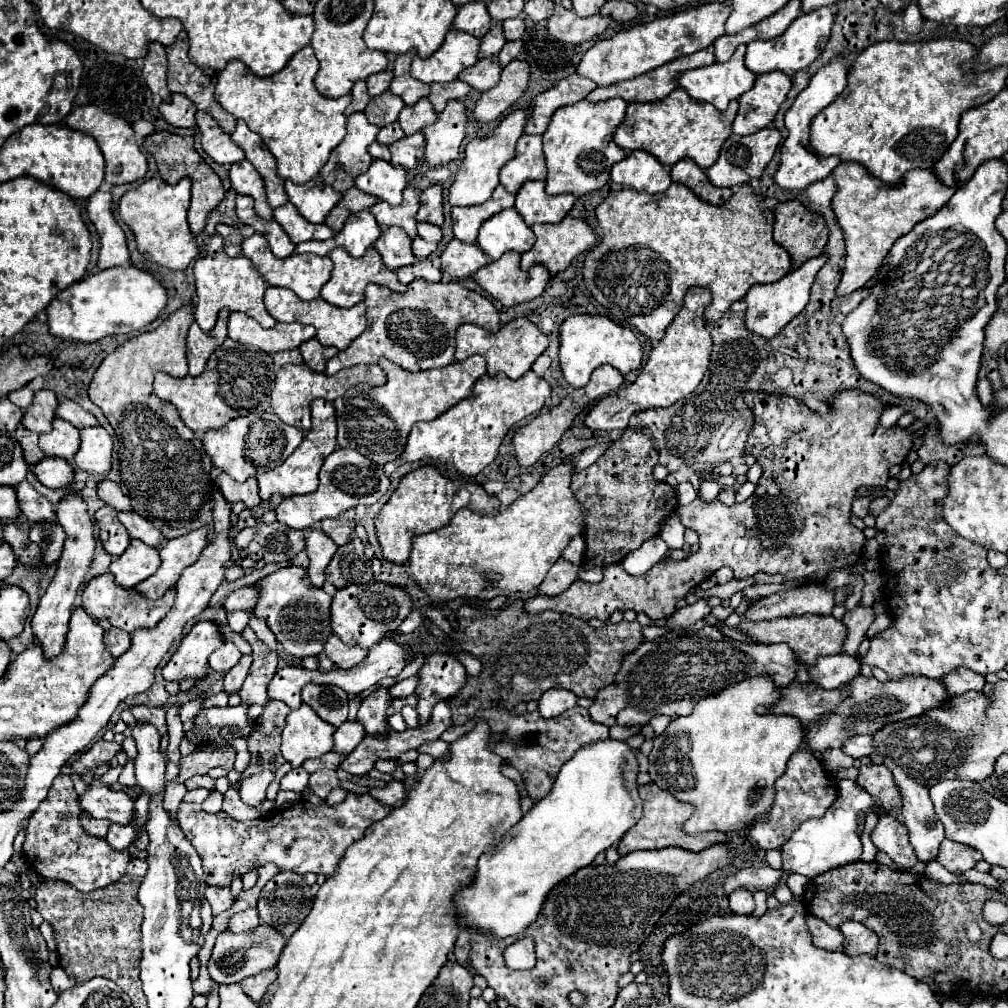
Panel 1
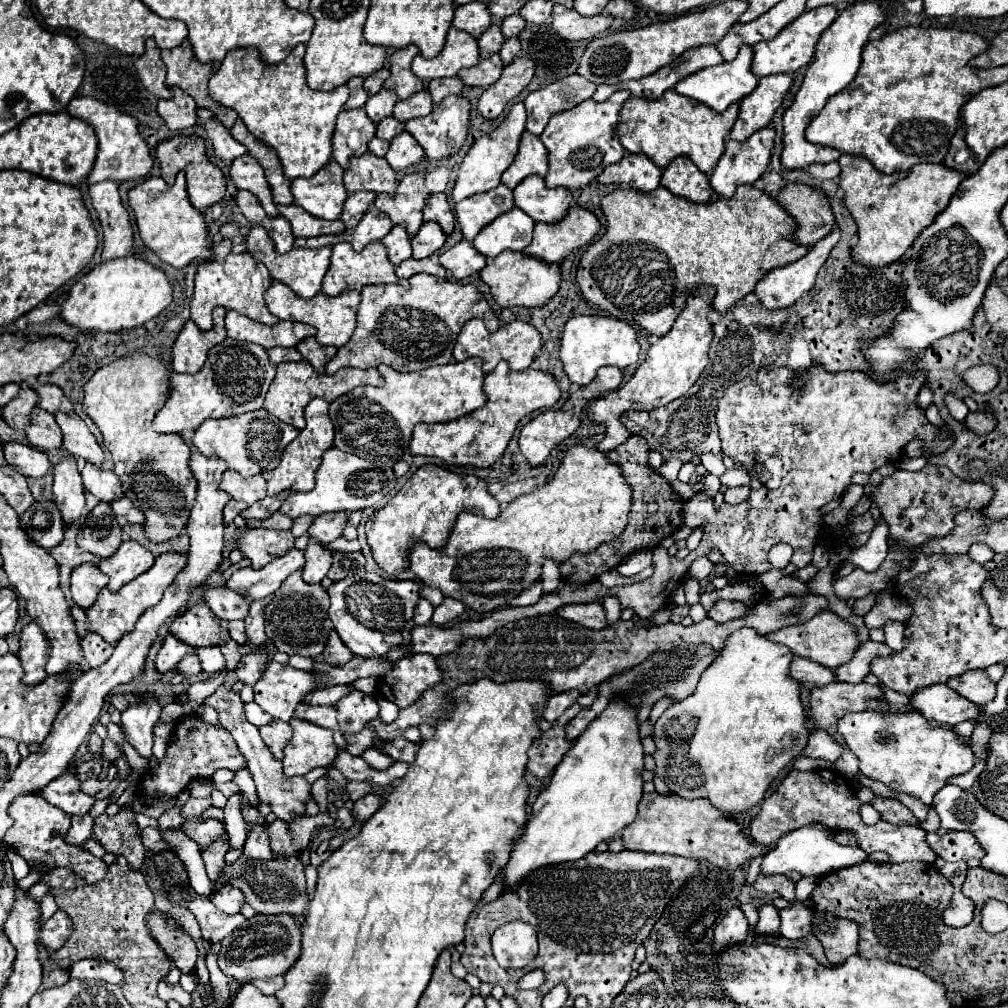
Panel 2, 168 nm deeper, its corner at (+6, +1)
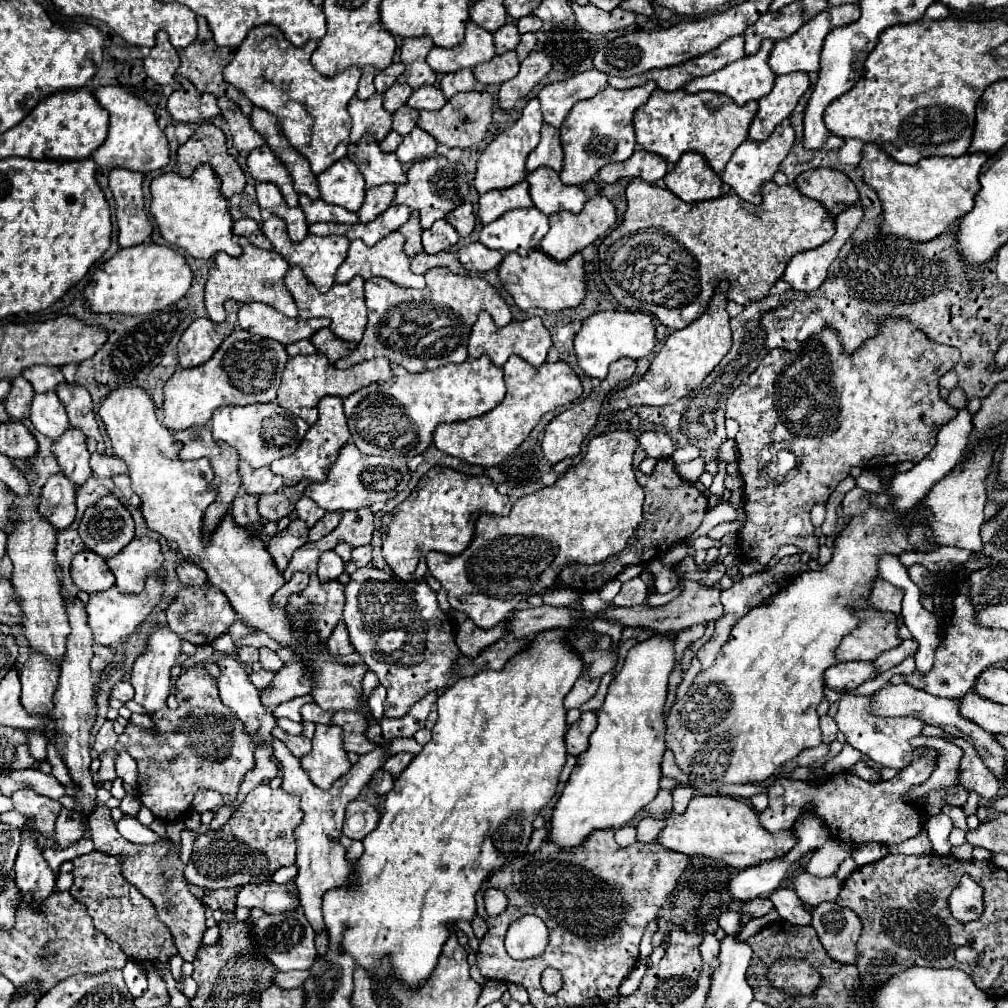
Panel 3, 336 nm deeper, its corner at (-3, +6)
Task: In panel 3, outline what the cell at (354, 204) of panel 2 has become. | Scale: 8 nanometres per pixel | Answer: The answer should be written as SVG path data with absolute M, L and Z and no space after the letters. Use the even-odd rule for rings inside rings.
M382 184L366 190L366 200L362 208L358 210L360 222L372 222L376 216L380 216L384 210L388 210L394 202L396 186L394 184Z

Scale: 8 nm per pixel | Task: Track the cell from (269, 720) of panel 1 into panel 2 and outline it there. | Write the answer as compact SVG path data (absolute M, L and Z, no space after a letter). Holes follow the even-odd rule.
M273 719L271 723L259 727L259 733L261 733L265 745L269 747L269 751L273 753L273 757L281 761L283 759L283 747L293 735L289 723L283 723L281 719Z

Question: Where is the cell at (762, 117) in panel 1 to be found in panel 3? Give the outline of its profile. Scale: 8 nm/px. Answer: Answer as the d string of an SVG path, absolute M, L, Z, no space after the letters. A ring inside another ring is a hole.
M792 72L786 76L778 76L774 90L762 98L758 104L758 114L750 126L750 140L766 140L774 128L786 120L796 108L802 94L810 88L810 80L806 72Z

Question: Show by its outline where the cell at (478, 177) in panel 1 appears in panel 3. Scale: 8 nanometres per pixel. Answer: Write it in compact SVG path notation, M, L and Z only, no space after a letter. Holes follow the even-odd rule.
M538 98L528 100L522 116L518 122L514 122L508 130L504 130L500 136L496 136L486 150L480 154L478 168L476 168L476 180L474 186L480 194L494 190L494 188L510 188L526 178L526 158L528 154L538 146L540 142L540 126L542 126L542 112L540 112L540 102Z

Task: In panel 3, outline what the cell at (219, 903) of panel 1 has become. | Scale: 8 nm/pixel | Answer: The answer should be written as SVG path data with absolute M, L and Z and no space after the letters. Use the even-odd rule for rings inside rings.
M246 884L238 894L236 906L260 908L266 914L278 914L286 910L296 910L300 898L296 890L288 890L286 884Z

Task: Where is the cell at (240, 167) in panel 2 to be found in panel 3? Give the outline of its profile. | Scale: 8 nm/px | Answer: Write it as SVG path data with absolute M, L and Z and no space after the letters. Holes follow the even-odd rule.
M268 144L258 146L250 152L248 168L258 182L274 182L280 188L288 206L298 206L298 194L292 186L292 176L284 168L284 164L278 160L278 156L270 150Z

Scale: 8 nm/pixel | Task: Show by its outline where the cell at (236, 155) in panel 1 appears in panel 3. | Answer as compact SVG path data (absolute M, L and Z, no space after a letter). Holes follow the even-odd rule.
M218 98L218 106L222 110L224 120L230 126L230 132L232 132L232 138L234 138L234 148L236 150L250 152L250 150L254 150L254 148L258 148L258 146L262 146L266 142L264 136L254 130L254 126L250 124L250 118L244 116L240 112L240 108L232 100Z

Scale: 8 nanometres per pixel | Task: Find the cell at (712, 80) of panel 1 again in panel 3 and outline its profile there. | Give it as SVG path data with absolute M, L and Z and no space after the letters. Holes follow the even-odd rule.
M766 40L762 42L758 54L754 56L746 56L738 62L732 62L728 66L724 66L722 70L714 72L714 74L708 74L708 76L702 76L702 78L694 78L686 84L686 92L688 94L696 94L696 92L702 92L702 90L710 90L710 92L720 92L720 94L726 94L730 96L736 104L746 104L748 100L760 100L762 96L770 94L770 90L774 88L774 78L776 74L770 70L768 66L768 58L770 58L770 52L774 48L774 40Z

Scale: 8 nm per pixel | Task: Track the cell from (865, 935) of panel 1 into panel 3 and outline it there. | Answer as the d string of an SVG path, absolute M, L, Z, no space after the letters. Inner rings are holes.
M824 902L812 912L812 926L832 960L840 964L856 962L856 942L862 932L862 922L850 908Z

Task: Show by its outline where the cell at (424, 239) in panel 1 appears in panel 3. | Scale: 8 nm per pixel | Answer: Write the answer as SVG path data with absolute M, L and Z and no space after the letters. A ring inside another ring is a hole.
M446 220L434 222L432 228L430 228L430 230L424 230L424 234L422 234L424 252L428 252L428 254L436 254L436 252L448 250L448 248L452 248L458 240L460 240L458 232L456 232Z

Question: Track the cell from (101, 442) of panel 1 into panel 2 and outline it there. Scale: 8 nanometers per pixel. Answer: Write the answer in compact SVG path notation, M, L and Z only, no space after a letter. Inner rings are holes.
M55 413L55 419L63 431L63 447L81 461L95 467L103 465L103 449L99 447L95 435L89 431L85 421L77 413Z

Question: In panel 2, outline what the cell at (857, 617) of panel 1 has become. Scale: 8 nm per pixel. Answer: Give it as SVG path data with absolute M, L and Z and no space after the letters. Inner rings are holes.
M869 593L867 597L855 601L855 605L853 605L853 613L859 615L859 617L865 617L867 611L873 607L873 603L875 603L875 593Z

